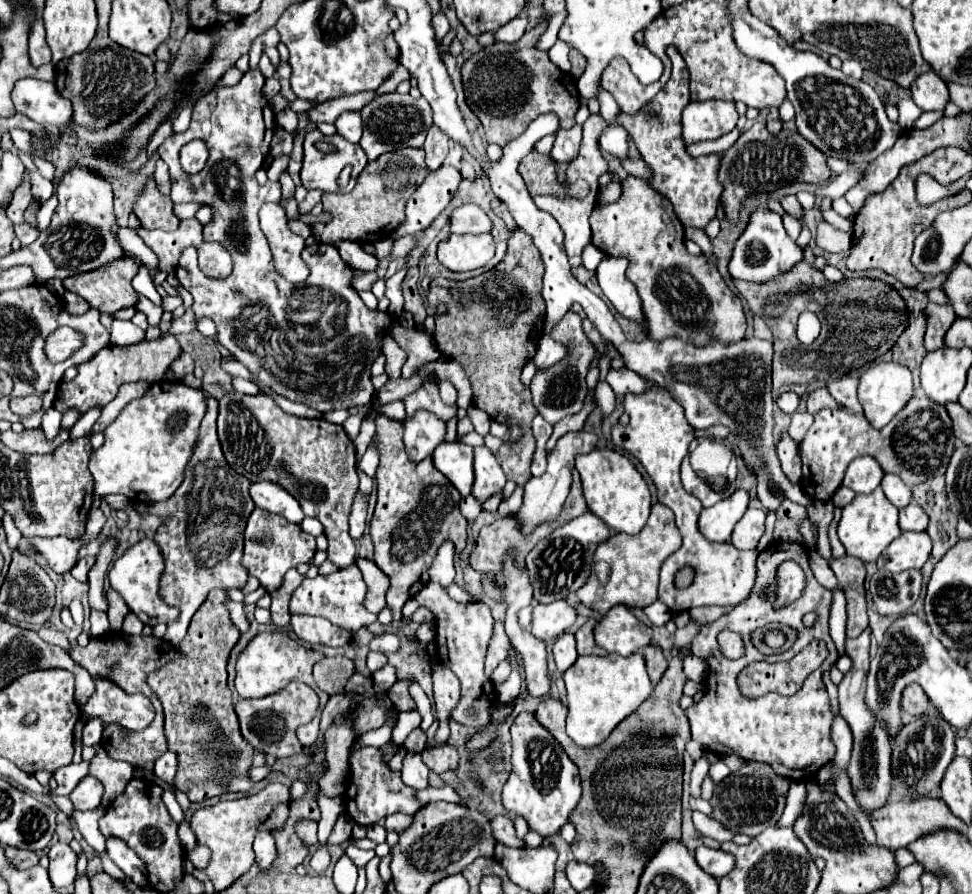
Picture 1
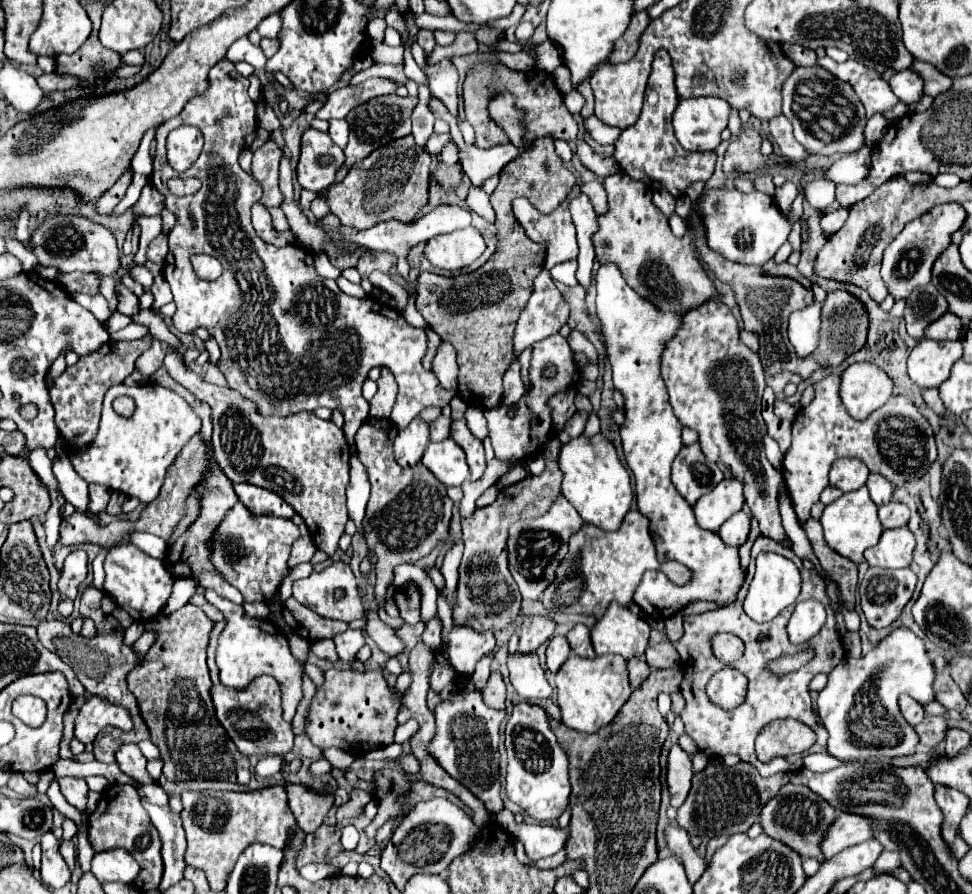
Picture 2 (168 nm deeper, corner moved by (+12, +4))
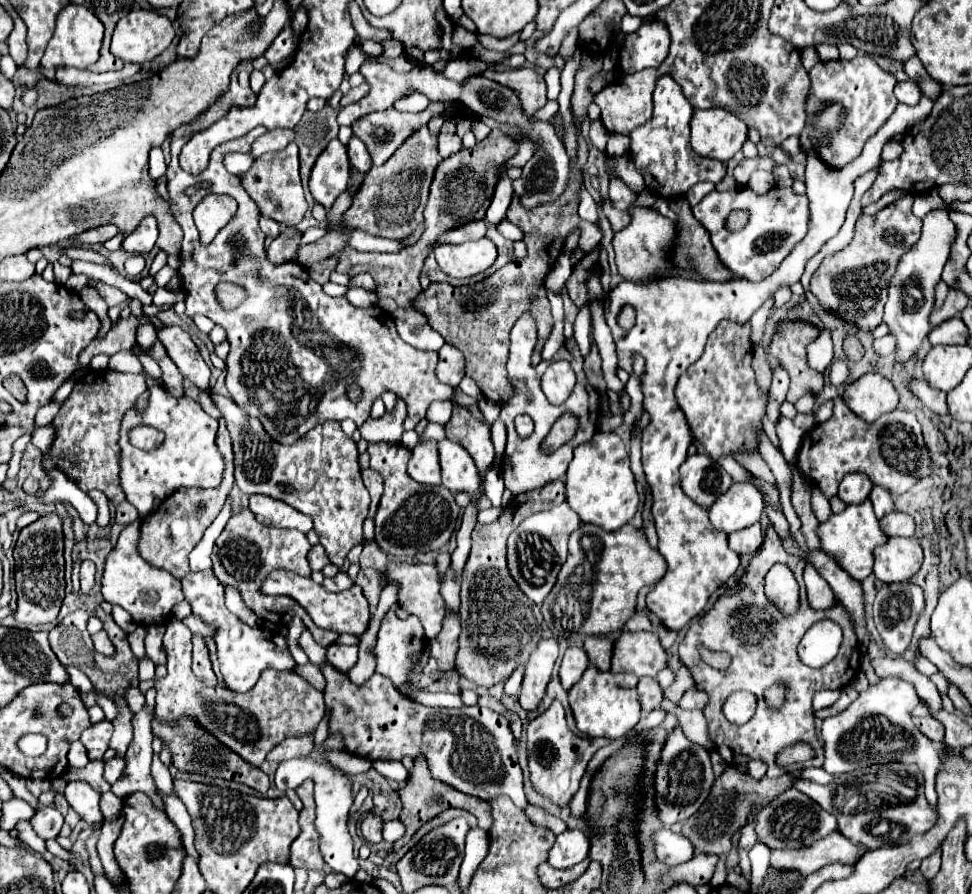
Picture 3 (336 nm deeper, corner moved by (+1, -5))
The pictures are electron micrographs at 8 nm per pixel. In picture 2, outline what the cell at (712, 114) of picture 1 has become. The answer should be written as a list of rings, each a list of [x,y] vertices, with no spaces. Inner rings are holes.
[[[718,97],[682,99],[674,111],[674,133],[686,151],[714,151],[728,125],[730,105]]]

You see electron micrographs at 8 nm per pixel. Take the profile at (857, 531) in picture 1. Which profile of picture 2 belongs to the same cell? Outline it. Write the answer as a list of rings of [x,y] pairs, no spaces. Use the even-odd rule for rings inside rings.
[[[866,487],[852,491],[852,493],[844,493],[840,499],[826,505],[824,513],[820,517],[820,523],[824,529],[826,545],[830,549],[834,549],[836,553],[840,553],[842,557],[854,561],[854,563],[864,561],[862,553],[868,547],[874,547],[882,535],[882,523],[878,519],[878,507],[870,501]]]

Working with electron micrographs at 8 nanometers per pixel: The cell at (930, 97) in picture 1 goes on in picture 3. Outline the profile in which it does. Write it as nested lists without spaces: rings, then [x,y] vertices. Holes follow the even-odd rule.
[[[907,80],[907,82],[899,82],[895,86],[895,96],[897,96],[899,102],[915,106],[921,100],[921,90],[919,90],[915,80]]]

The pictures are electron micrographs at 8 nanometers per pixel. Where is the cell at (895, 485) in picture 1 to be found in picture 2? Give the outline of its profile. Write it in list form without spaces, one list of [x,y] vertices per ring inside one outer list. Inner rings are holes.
[[[870,475],[868,481],[866,481],[866,487],[870,489],[870,497],[872,497],[872,501],[874,501],[876,505],[886,505],[886,503],[890,503],[892,493],[894,493],[894,487],[892,487],[888,481],[884,481],[884,477],[880,477],[880,475]]]

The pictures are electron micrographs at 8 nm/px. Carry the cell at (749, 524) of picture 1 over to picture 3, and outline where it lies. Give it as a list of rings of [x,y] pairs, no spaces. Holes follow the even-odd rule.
[[[759,522],[749,528],[743,528],[743,530],[729,534],[729,546],[737,554],[755,554],[761,548],[761,544],[763,544],[763,536],[761,536]]]

